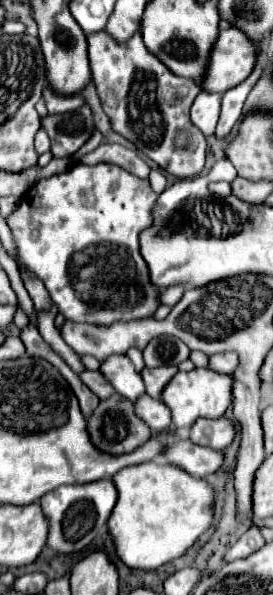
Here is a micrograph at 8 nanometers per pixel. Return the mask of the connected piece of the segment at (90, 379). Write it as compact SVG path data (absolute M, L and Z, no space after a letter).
M86 370L86 372L80 374L80 380L82 380L100 400L106 400L106 398L114 392L112 386L104 380L104 376L102 376L100 372L90 372L90 370Z

